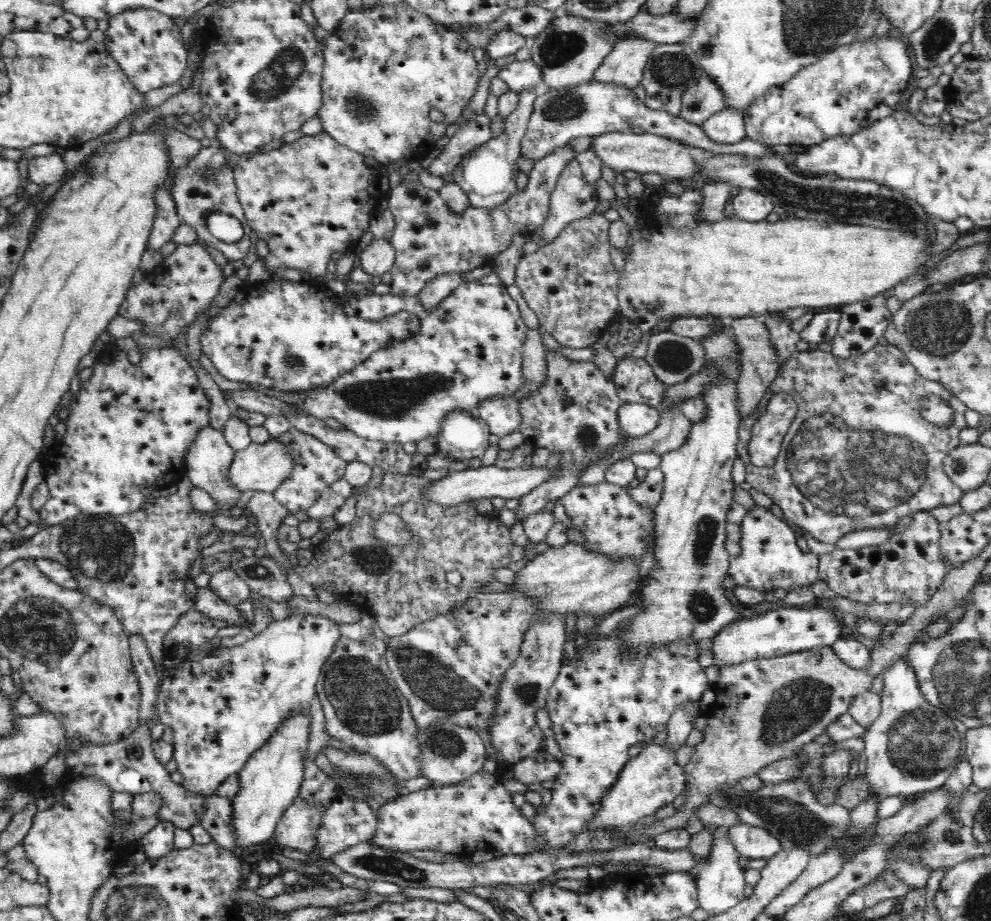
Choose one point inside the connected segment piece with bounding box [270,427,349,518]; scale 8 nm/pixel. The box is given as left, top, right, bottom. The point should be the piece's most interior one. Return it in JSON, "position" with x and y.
{"position":[316,465]}

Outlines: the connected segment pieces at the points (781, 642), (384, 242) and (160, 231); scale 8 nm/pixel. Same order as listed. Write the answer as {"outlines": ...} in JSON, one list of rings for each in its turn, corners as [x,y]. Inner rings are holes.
{"outlines":[[[[772,608],[772,612],[768,610],[760,611],[756,617],[752,617],[752,620],[736,620],[724,626],[722,630],[714,637],[711,638],[710,652],[713,656],[713,665],[716,668],[722,668],[722,666],[734,666],[735,663],[748,662],[750,659],[756,658],[774,658],[776,656],[782,656],[790,654],[790,652],[798,652],[799,650],[810,650],[817,646],[833,646],[833,644],[844,635],[845,632],[840,630],[838,622],[834,620],[835,616],[832,616],[835,612],[828,612],[822,610],[822,608],[814,608],[814,610],[790,610],[790,608]]],[[[373,238],[363,249],[360,249],[361,264],[366,272],[373,276],[390,271],[395,261],[395,248],[386,238]]],[[[166,185],[158,188],[158,196],[156,196],[158,212],[156,212],[150,240],[148,240],[148,249],[152,250],[160,250],[164,244],[168,244],[174,238],[175,230],[182,223],[178,216],[178,209],[175,208],[174,197],[165,187]]]]}

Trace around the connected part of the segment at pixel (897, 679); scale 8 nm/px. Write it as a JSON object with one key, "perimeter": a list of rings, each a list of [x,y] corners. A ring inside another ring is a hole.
{"perimeter":[[[906,653],[891,665],[886,665],[881,674],[881,712],[863,734],[863,753],[867,756],[866,781],[870,781],[871,796],[868,802],[862,802],[863,806],[851,812],[851,842],[878,821],[879,806],[875,802],[878,797],[880,800],[899,794],[908,797],[940,788],[966,750],[967,726],[925,699],[918,675],[911,668]]]}

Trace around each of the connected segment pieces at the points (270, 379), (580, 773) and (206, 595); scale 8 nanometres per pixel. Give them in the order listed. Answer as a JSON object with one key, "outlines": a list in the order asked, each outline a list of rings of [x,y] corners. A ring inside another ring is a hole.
{"outlines":[[[[270,281],[267,282],[268,286],[264,286],[264,290],[268,288],[268,292],[264,294],[258,294],[258,296],[248,296],[244,300],[236,300],[234,297],[223,309],[219,311],[216,318],[210,323],[208,329],[205,331],[201,338],[202,349],[204,349],[206,355],[214,368],[220,372],[224,378],[234,381],[247,383],[253,386],[264,386],[268,389],[278,389],[282,392],[298,392],[312,389],[314,385],[330,385],[342,377],[342,374],[347,374],[350,370],[354,370],[356,366],[363,364],[367,359],[370,359],[379,350],[384,350],[390,347],[392,342],[403,342],[408,340],[412,336],[420,334],[420,327],[422,327],[422,321],[419,320],[418,316],[408,311],[400,311],[396,314],[381,318],[380,320],[369,321],[363,318],[349,316],[345,313],[342,306],[334,306],[326,297],[323,287],[314,286],[314,284],[308,284],[308,282],[300,281]]],[[[612,636],[610,640],[596,640],[594,654],[586,652],[582,660],[574,658],[570,664],[560,668],[560,676],[555,679],[548,692],[546,708],[553,722],[563,759],[551,790],[551,801],[544,814],[534,818],[534,830],[537,831],[541,851],[568,847],[590,824],[590,818],[598,812],[600,798],[617,781],[618,773],[631,757],[628,755],[628,748],[636,742],[653,740],[661,728],[666,728],[678,705],[686,701],[697,701],[708,688],[712,688],[698,665],[697,643],[695,640],[676,640],[666,648],[654,650],[654,654],[648,654],[644,662],[628,664],[628,660],[622,662],[616,658],[620,642],[616,636]]],[[[198,588],[199,595],[192,599],[196,609],[206,617],[229,623],[234,628],[242,628],[242,632],[249,634],[252,628],[252,621],[248,620],[240,610],[233,604],[222,600],[214,591],[209,588]]]]}

